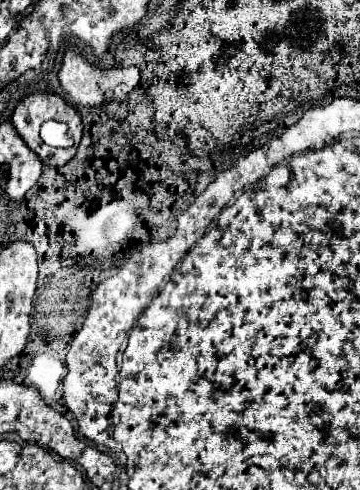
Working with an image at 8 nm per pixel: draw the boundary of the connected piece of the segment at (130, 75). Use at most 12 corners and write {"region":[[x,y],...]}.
{"region":[[68,47],[58,77],[74,105],[124,101],[136,67],[102,71]]}

